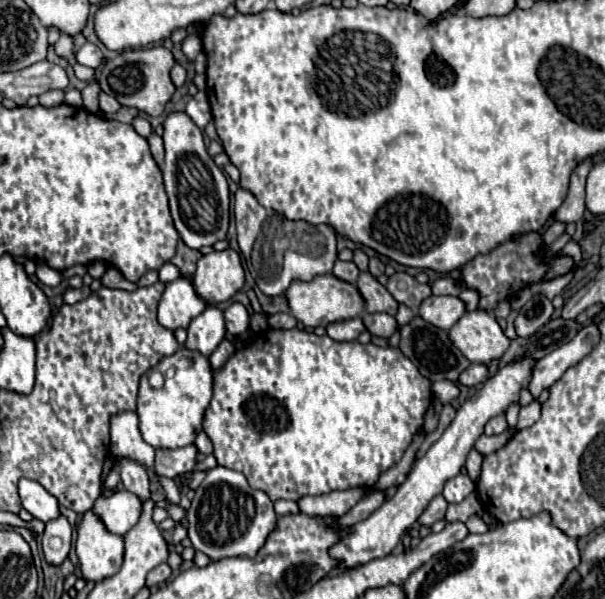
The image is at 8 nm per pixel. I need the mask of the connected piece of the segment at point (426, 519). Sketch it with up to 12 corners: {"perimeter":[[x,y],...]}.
{"perimeter":[[433,497],[421,513],[419,523],[431,527],[445,517],[447,501]]}

